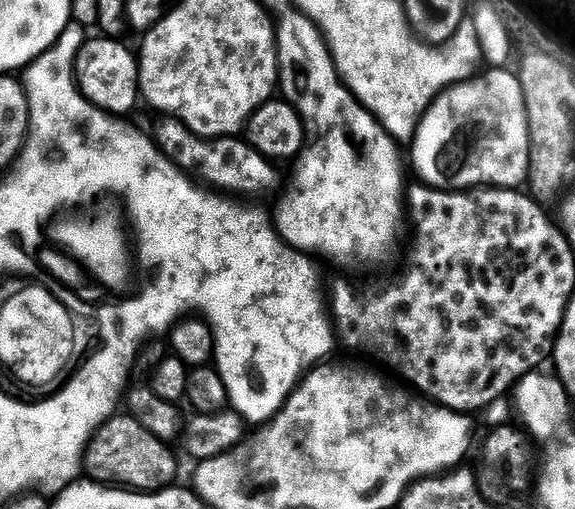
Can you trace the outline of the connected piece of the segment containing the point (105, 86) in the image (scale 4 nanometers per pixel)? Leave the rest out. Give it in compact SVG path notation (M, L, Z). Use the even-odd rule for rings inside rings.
M100 38L101 40L84 39L79 52L74 53L75 62L75 82L79 85L80 92L84 98L95 108L108 113L116 118L126 117L126 112L131 112L135 108L135 103L140 103L141 93L139 91L139 62L136 53L130 52L123 40L119 38Z

